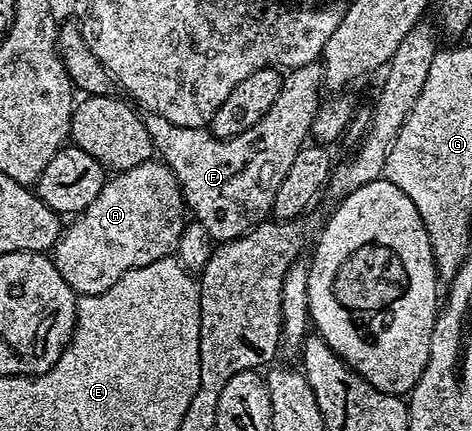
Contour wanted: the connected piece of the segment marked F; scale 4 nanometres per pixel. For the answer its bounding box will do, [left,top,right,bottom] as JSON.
[143,62,325,241]

